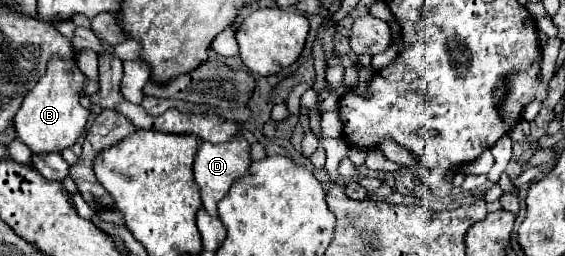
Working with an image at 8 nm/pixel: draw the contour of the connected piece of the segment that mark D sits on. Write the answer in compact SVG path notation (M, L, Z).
M237 134L231 136L229 142L223 144L213 144L213 142L201 142L197 154L195 154L195 164L193 164L193 174L195 174L195 182L199 184L201 190L201 200L203 200L203 208L211 214L217 216L217 202L229 192L231 184L235 180L239 180L241 176L245 176L249 172L251 166L251 156L249 156L249 142Z

